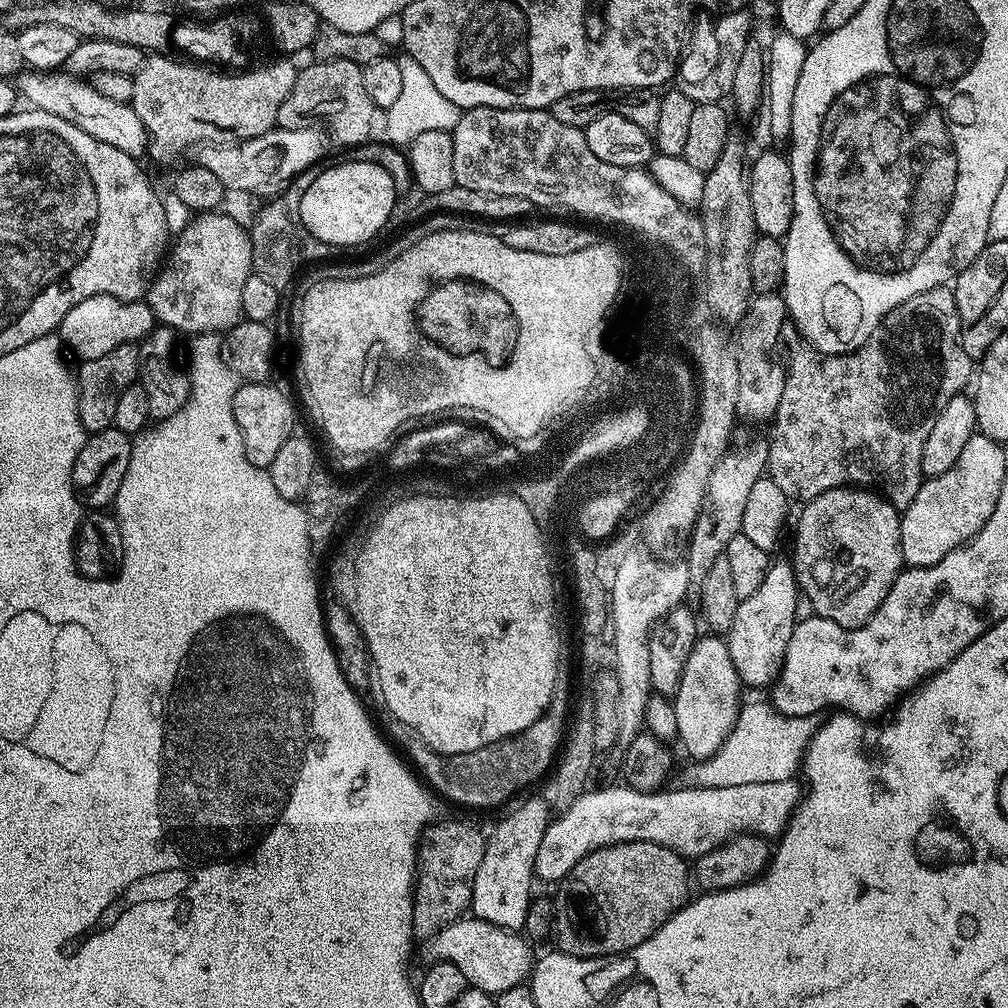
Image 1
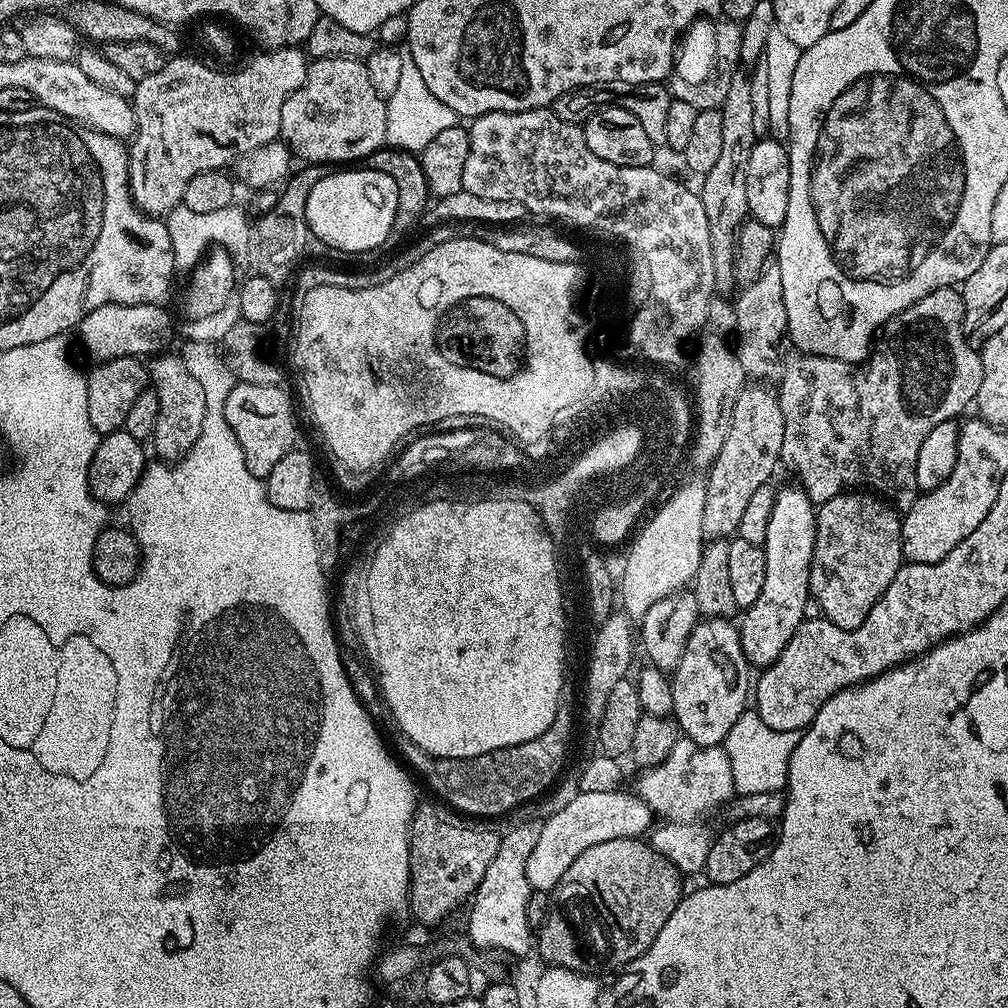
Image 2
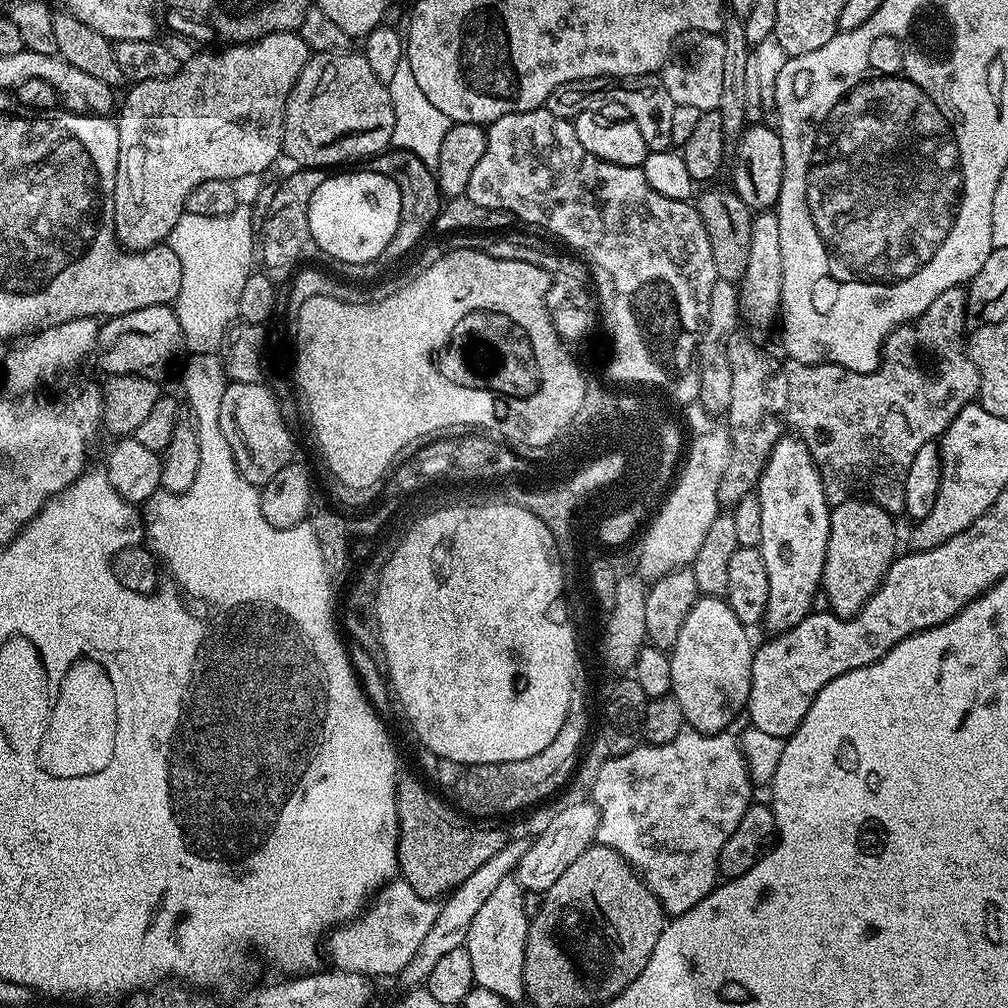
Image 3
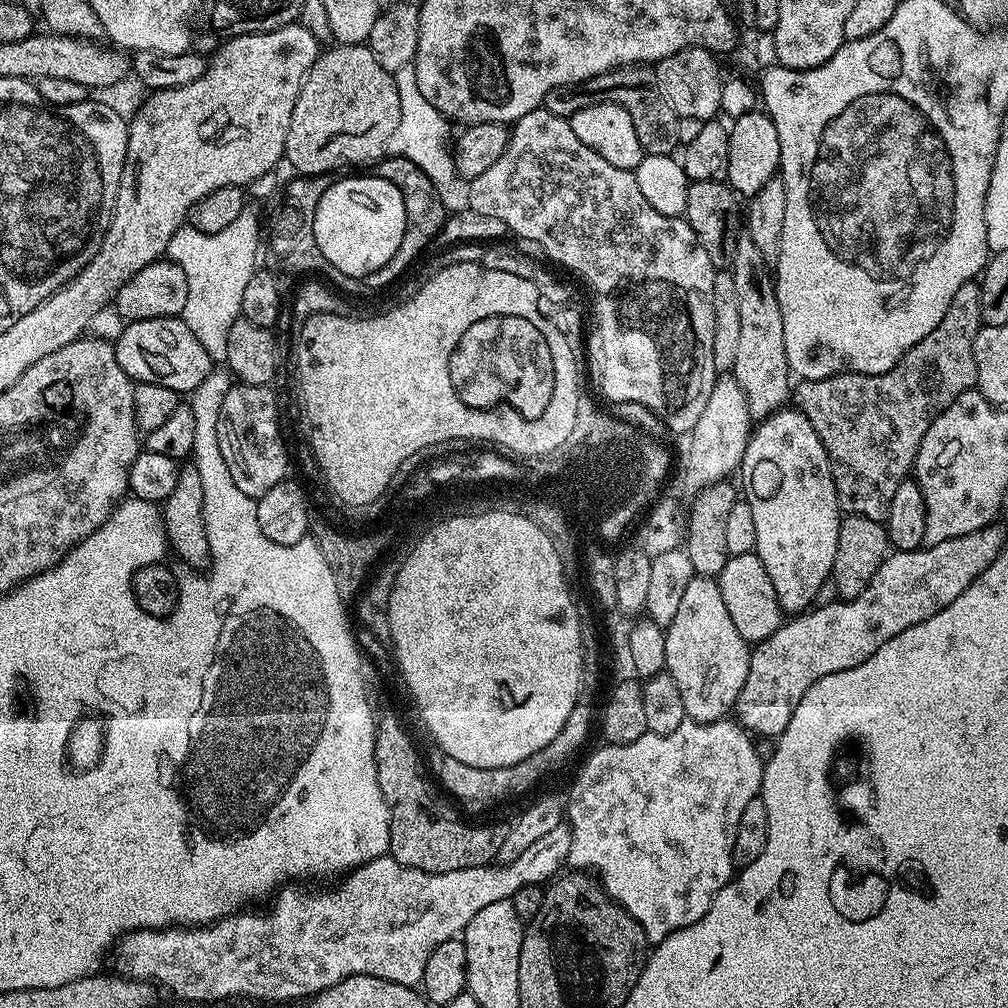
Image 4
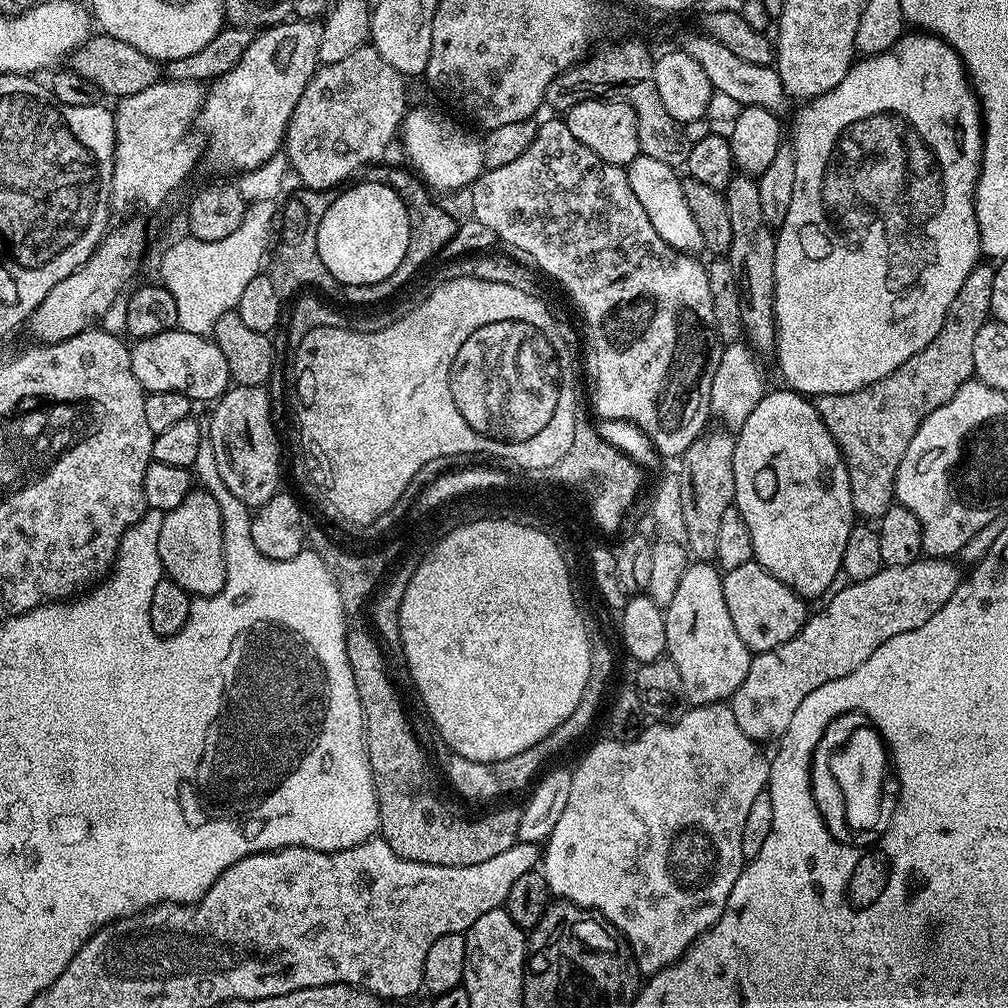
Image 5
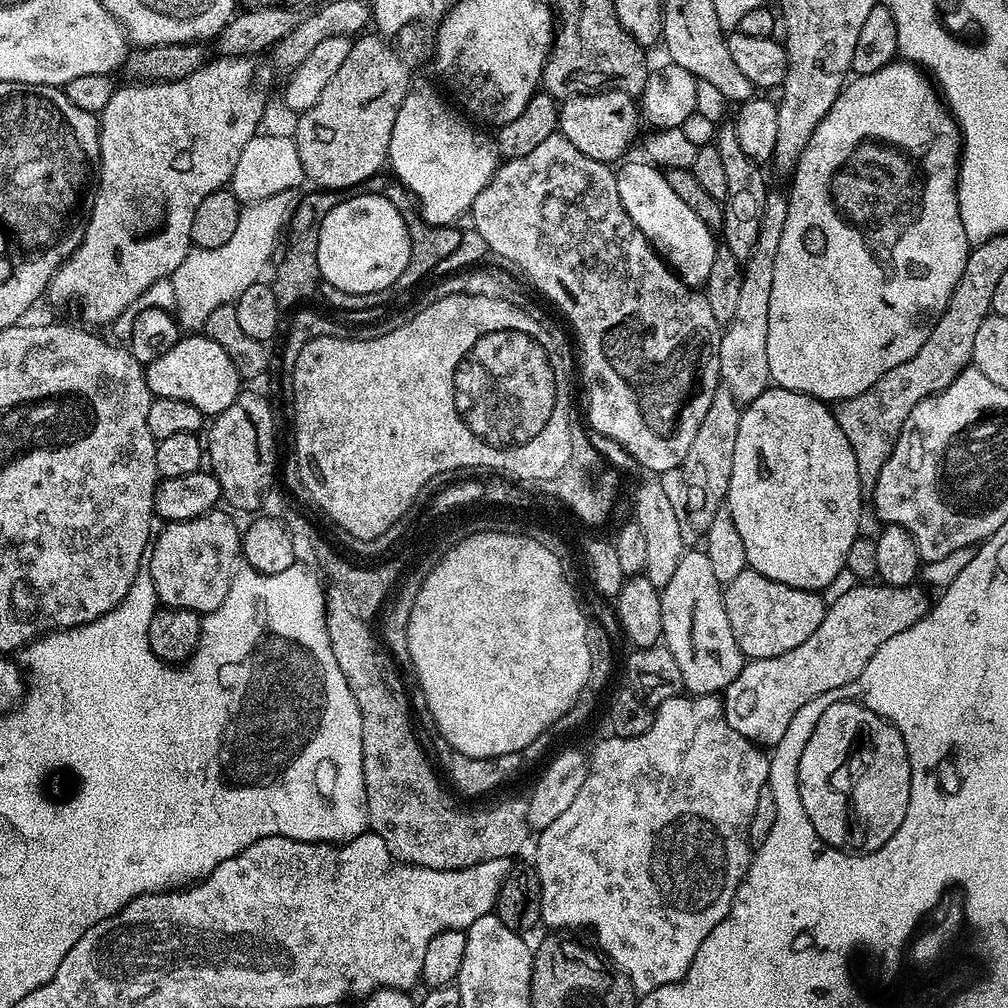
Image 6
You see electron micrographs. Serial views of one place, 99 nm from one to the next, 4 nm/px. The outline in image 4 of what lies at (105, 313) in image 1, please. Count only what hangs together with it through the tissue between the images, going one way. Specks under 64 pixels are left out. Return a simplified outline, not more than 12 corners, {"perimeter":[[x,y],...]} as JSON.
{"perimeter":[[179,316],[125,323],[116,361],[190,394],[214,361]]}

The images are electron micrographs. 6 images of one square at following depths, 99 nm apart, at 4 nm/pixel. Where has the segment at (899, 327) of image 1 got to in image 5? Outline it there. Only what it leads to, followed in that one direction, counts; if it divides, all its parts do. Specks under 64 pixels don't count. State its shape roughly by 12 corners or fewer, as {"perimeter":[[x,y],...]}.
{"perimeter":[[977,262],[926,350],[815,397],[857,517],[892,507],[918,426],[974,376],[995,267]]}

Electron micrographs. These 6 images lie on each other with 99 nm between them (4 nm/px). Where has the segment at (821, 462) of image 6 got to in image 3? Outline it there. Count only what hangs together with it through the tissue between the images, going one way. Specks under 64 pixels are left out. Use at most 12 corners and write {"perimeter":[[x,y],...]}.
{"perimeter":[[774,446],[754,494],[770,594],[791,632],[821,591],[830,505],[810,450]]}

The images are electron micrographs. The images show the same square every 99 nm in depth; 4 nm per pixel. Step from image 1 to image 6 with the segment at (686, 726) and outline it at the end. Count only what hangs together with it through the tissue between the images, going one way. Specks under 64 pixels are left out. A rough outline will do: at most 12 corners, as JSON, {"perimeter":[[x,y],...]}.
{"perimeter":[[685,551],[660,594],[662,640],[693,696],[723,693],[746,657],[724,588]]}

